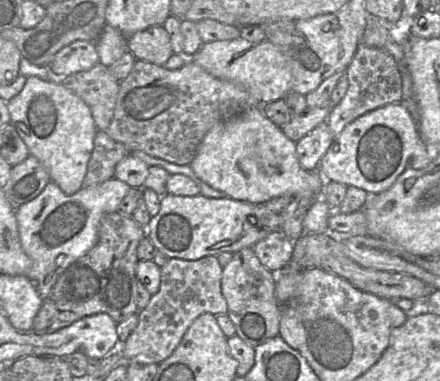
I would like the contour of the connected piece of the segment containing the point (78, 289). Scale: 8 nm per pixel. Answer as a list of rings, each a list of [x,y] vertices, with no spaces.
[[[120,211],[103,215],[98,240],[84,256],[69,265],[58,277],[49,295],[34,318],[32,331],[50,334],[73,322],[97,313],[106,313],[116,322],[122,322],[139,309],[135,301],[137,247],[146,235],[132,215]]]

